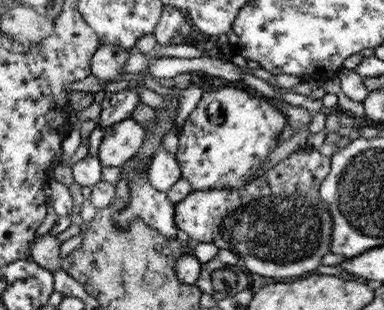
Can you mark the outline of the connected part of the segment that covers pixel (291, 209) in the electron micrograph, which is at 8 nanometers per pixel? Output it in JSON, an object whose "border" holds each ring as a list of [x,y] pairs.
{"border":[[[306,146],[273,165],[255,181],[234,189],[193,190],[175,205],[176,227],[194,243],[214,243],[220,250],[232,252],[248,273],[285,278],[313,272],[320,267],[322,257],[330,254],[332,218],[329,207],[318,198],[318,189],[329,174],[330,164],[330,157]]]}

